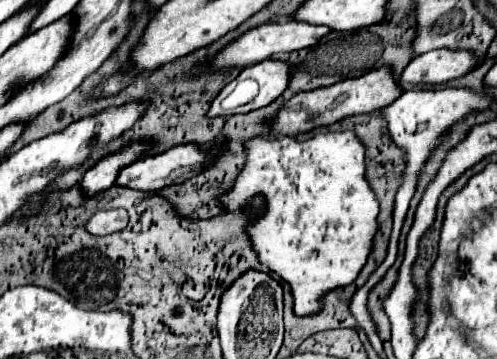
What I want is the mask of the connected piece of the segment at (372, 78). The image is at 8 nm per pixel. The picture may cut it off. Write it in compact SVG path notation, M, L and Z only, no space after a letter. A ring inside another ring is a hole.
M376 69L356 79L344 79L340 83L334 83L330 87L320 87L312 91L302 91L292 95L284 107L276 113L274 121L270 121L270 131L274 135L288 135L296 137L300 133L332 125L344 117L360 115L360 113L372 113L382 109L382 105L388 105L388 101L394 101L394 97L400 97L402 91L398 89L396 81L392 79L390 69Z

